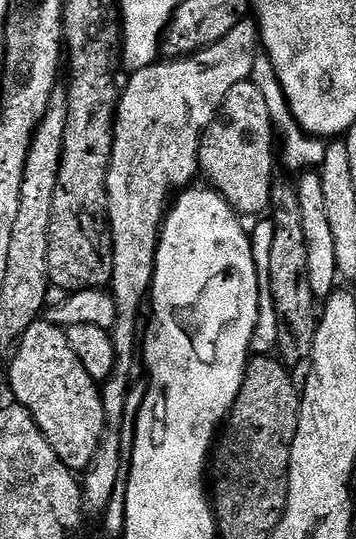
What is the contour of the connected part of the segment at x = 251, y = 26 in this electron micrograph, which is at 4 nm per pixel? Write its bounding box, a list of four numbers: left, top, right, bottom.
[82,20,261,512]

